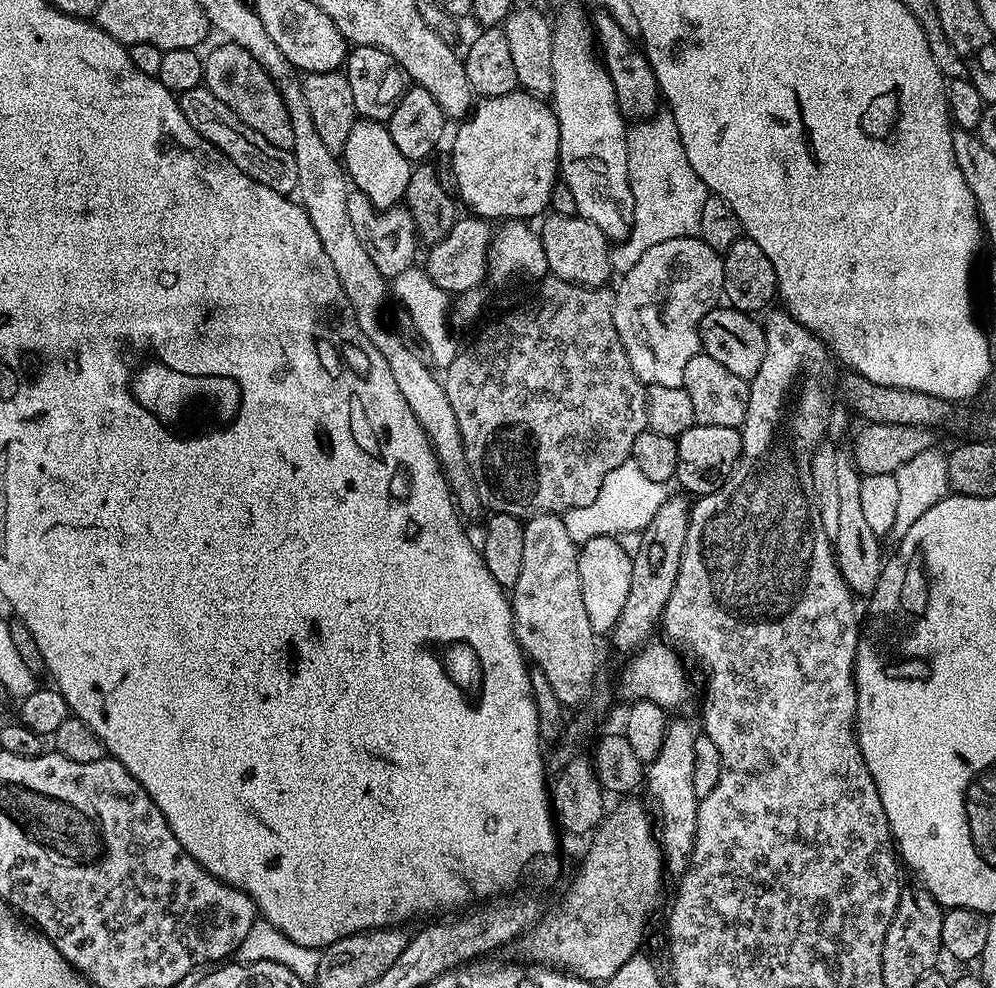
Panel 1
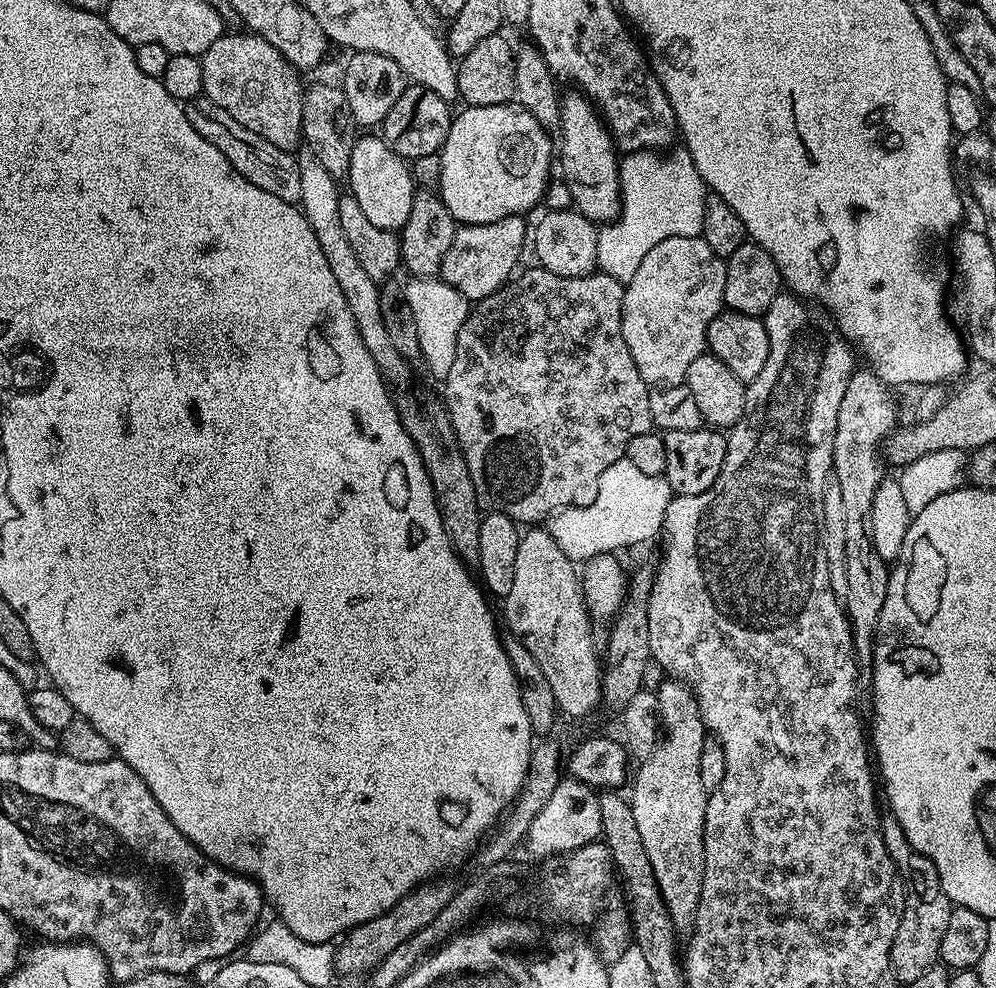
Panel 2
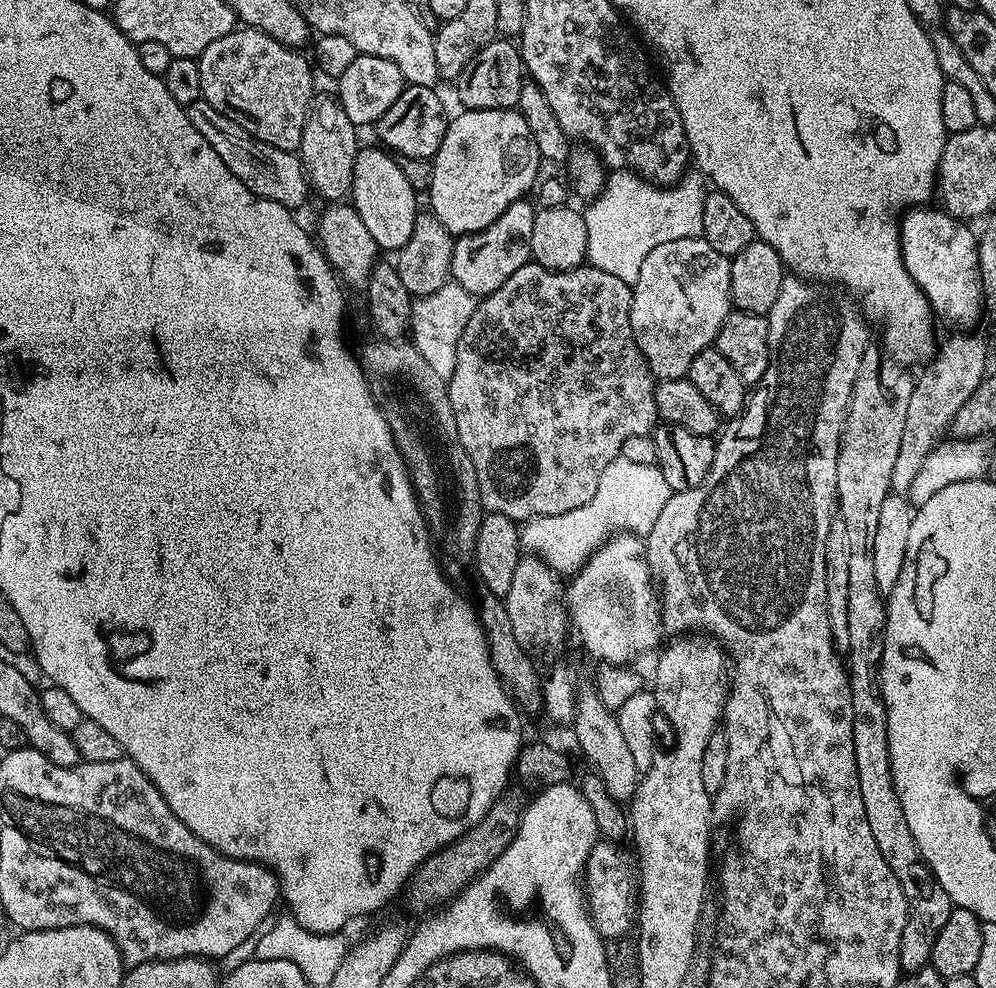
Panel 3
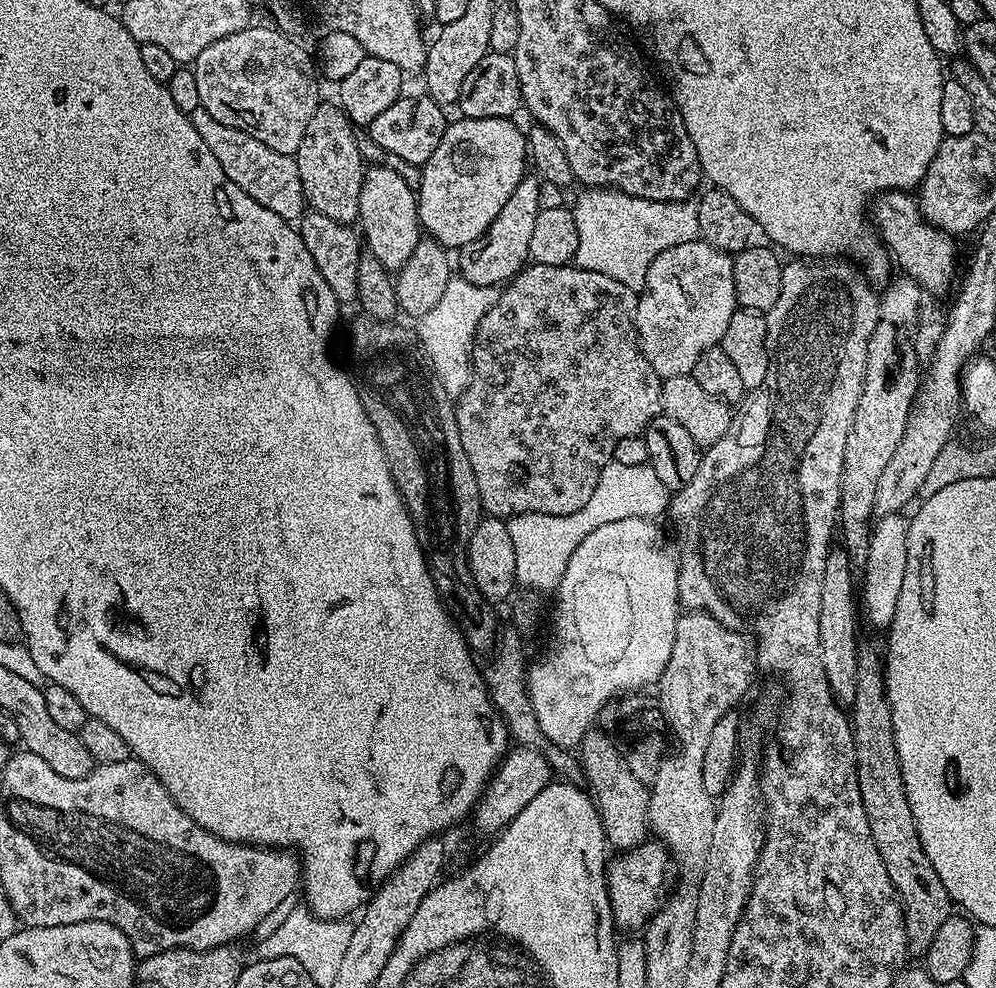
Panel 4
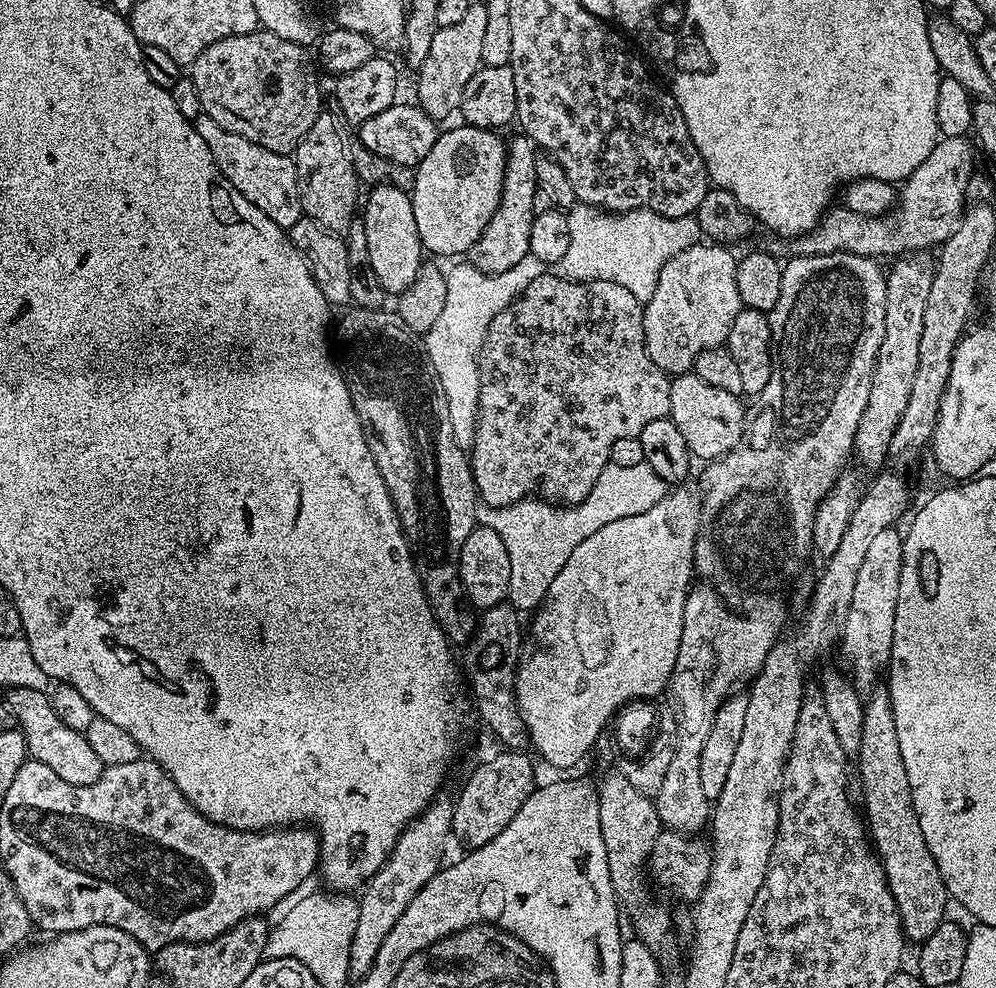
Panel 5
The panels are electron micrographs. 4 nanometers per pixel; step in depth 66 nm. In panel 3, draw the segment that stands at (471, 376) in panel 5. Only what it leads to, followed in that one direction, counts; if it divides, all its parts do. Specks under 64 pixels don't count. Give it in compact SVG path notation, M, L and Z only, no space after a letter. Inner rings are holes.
M454 282L443 284L434 294L422 296L412 301L412 323L410 339L412 345L426 358L426 363L434 369L434 374L447 382L454 374L458 338L466 330L466 322L470 322L470 314L474 314L478 300L471 296L462 286Z

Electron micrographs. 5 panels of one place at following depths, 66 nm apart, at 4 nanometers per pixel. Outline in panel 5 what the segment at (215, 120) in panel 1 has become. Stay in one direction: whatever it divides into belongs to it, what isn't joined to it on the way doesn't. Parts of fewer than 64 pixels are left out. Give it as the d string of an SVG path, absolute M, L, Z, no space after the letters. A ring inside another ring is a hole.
M201 114L196 117L194 123L198 134L202 134L202 142L206 142L206 146L210 146L210 154L214 154L214 162L218 166L220 173L243 196L250 198L250 202L254 202L254 206L258 206L258 210L262 210L262 214L266 214L266 218L278 222L280 228L285 230L292 229L294 222L298 222L304 216L302 198L298 190L298 170L296 169L295 159L291 155L283 156L274 150L266 150L262 146L250 142L250 138L242 138L242 134L234 134L222 126L218 126L218 122L214 122L214 118L209 116Z

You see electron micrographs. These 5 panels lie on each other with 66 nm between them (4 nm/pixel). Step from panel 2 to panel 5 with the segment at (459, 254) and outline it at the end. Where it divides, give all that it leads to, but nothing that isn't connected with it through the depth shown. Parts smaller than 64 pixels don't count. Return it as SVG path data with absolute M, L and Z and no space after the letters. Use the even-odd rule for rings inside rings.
M516 134L513 140L507 141L506 147L508 149L506 174L498 210L494 210L494 218L486 222L482 238L470 253L470 263L486 274L502 274L510 270L510 266L518 266L518 262L522 262L522 258L528 256L530 228L536 216L533 207L534 192L539 186L535 166L538 155L536 143L529 136Z

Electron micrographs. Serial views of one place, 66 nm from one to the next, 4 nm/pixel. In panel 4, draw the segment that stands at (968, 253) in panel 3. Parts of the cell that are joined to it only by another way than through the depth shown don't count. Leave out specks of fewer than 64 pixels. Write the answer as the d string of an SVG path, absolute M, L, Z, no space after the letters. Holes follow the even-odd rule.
M889 190L873 196L870 220L875 227L876 224L880 227L879 239L890 253L895 267L897 264L899 271L911 277L925 293L933 292L933 297L940 298L956 276L957 241L949 233L929 226L920 213L917 197L904 190Z

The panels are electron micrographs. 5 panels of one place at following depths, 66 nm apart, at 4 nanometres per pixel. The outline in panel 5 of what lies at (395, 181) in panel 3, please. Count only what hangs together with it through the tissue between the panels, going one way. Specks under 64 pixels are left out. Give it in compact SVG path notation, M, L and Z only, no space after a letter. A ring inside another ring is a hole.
M378 184L362 204L362 219L366 230L366 243L370 249L370 268L385 293L399 294L408 291L416 280L426 253L418 238L418 222L414 222L414 206L409 193L398 190L393 184Z

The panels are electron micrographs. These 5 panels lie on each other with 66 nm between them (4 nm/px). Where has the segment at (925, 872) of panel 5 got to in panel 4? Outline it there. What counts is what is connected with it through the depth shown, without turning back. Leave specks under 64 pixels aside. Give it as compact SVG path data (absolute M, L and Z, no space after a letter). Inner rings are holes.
M861 647L857 651L856 661L858 676L854 682L850 723L854 738L858 790L862 794L874 846L878 846L878 854L882 854L886 874L890 874L890 882L894 882L896 892L900 895L900 903L904 906L904 929L909 953L920 958L926 950L930 950L930 942L934 942L942 922L946 922L954 905L948 897L946 886L942 886L942 878L934 874L934 866L930 866L930 858L926 858L924 847L918 838L918 826L906 798L898 750L894 742L892 711L884 685L885 657L881 653L879 656L872 648Z

